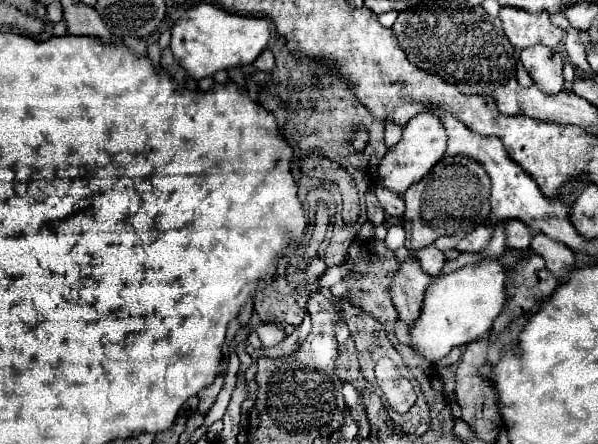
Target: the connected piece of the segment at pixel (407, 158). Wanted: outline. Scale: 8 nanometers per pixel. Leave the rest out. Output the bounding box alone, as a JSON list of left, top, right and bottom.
[379,112,447,196]

